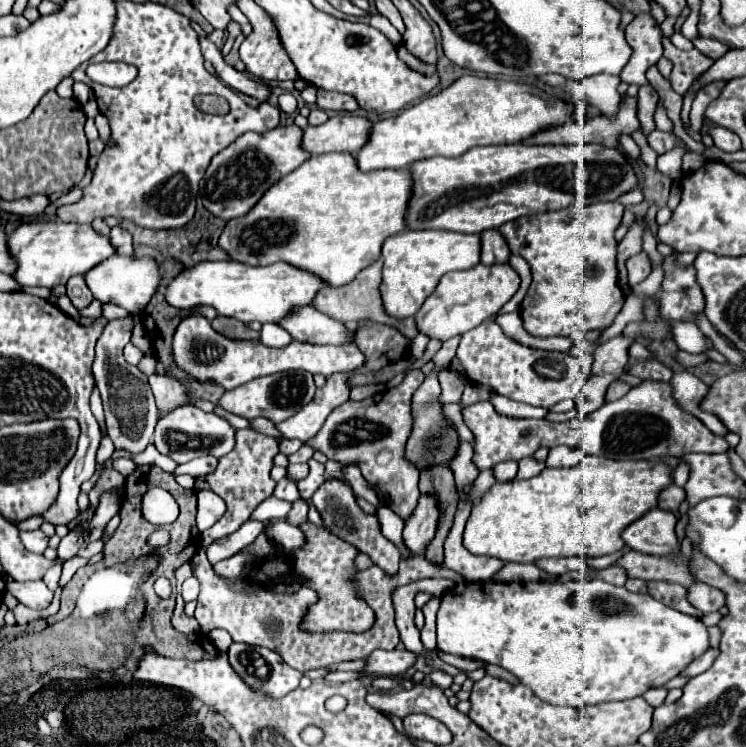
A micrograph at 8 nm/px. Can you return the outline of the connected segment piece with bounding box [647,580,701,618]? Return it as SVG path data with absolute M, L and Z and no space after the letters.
M653 580L653 582L647 582L647 590L649 590L649 596L653 596L655 600L667 604L669 608L673 608L677 612L683 612L683 614L689 614L695 618L701 616L701 612L687 602L687 590L681 584Z

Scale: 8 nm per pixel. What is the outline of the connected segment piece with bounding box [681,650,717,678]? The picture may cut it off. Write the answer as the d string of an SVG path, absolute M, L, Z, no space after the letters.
M707 650L707 652L701 654L697 660L693 660L693 662L681 672L681 676L693 678L693 676L697 676L697 674L703 674L703 672L713 664L715 656L717 656L717 650Z

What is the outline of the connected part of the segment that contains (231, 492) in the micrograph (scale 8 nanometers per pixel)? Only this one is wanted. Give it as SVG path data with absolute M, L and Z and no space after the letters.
M237 430L237 436L239 436L239 444L227 456L223 456L223 460L219 460L217 470L209 476L197 478L197 484L195 484L195 490L197 488L211 488L227 504L227 518L221 518L209 530L201 532L203 546L207 546L207 544L211 544L211 540L223 538L223 536L231 534L235 528L239 528L239 524L243 524L243 520L247 520L249 514L265 498L269 498L275 488L275 482L269 476L269 472L273 468L273 456L279 452L275 438L255 432L255 430Z

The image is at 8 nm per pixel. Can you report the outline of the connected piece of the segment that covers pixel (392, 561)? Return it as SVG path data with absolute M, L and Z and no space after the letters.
M329 478L311 498L313 506L319 510L325 526L329 528L331 534L339 536L341 540L353 544L359 552L367 554L375 566L383 568L383 572L387 572L389 576L395 576L397 570L399 570L399 550L395 548L393 542L389 542L383 534L381 534L381 528L379 528L379 520L375 514L365 514L361 510L361 506L357 504L357 498L351 490L351 486L341 480L341 478Z

